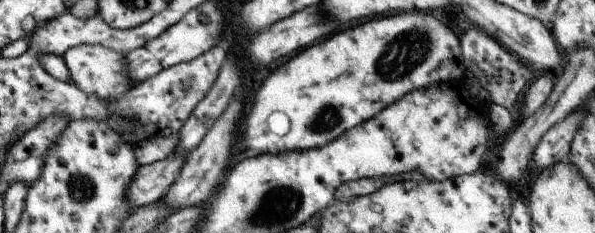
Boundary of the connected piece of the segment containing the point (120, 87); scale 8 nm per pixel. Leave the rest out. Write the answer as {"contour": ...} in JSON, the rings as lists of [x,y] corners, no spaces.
{"contour":[[[93,44],[73,46],[61,55],[71,75],[71,82],[77,89],[101,101],[117,101],[136,86],[133,77],[129,77],[129,65],[125,52],[113,51],[109,47]]]}

